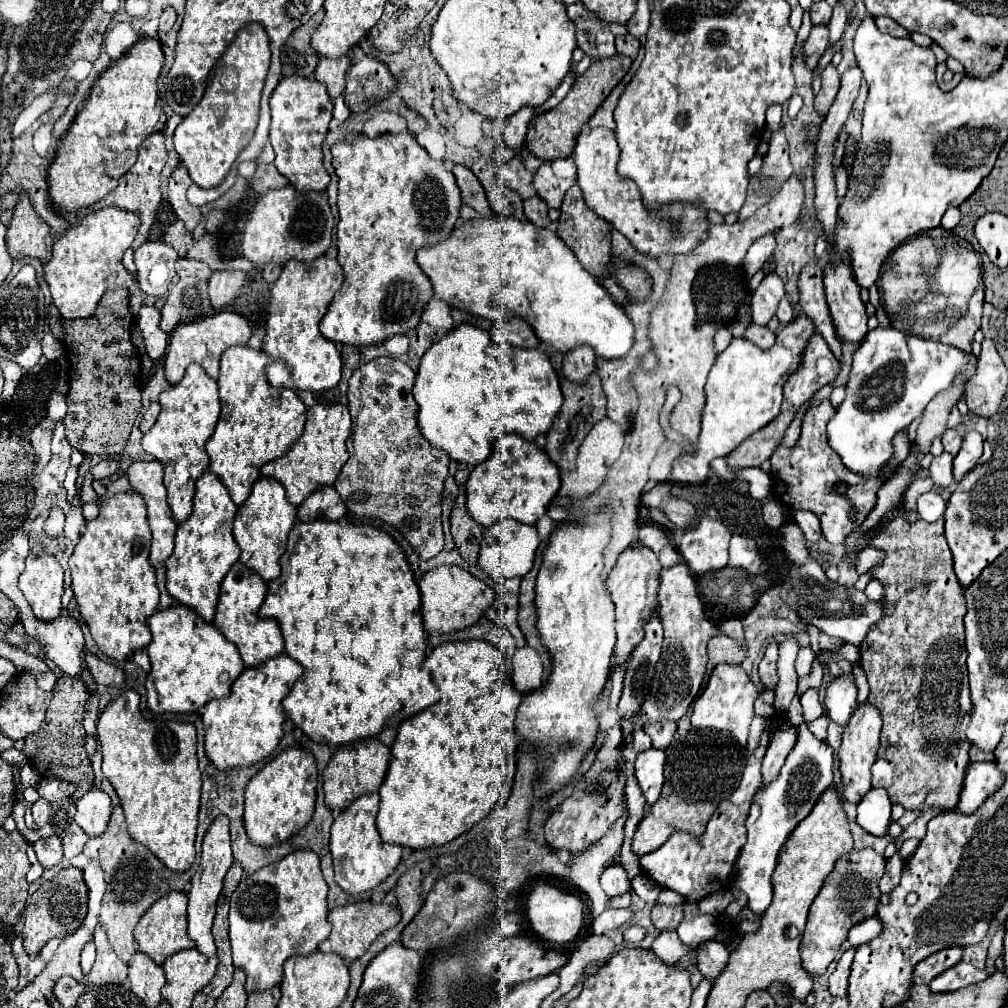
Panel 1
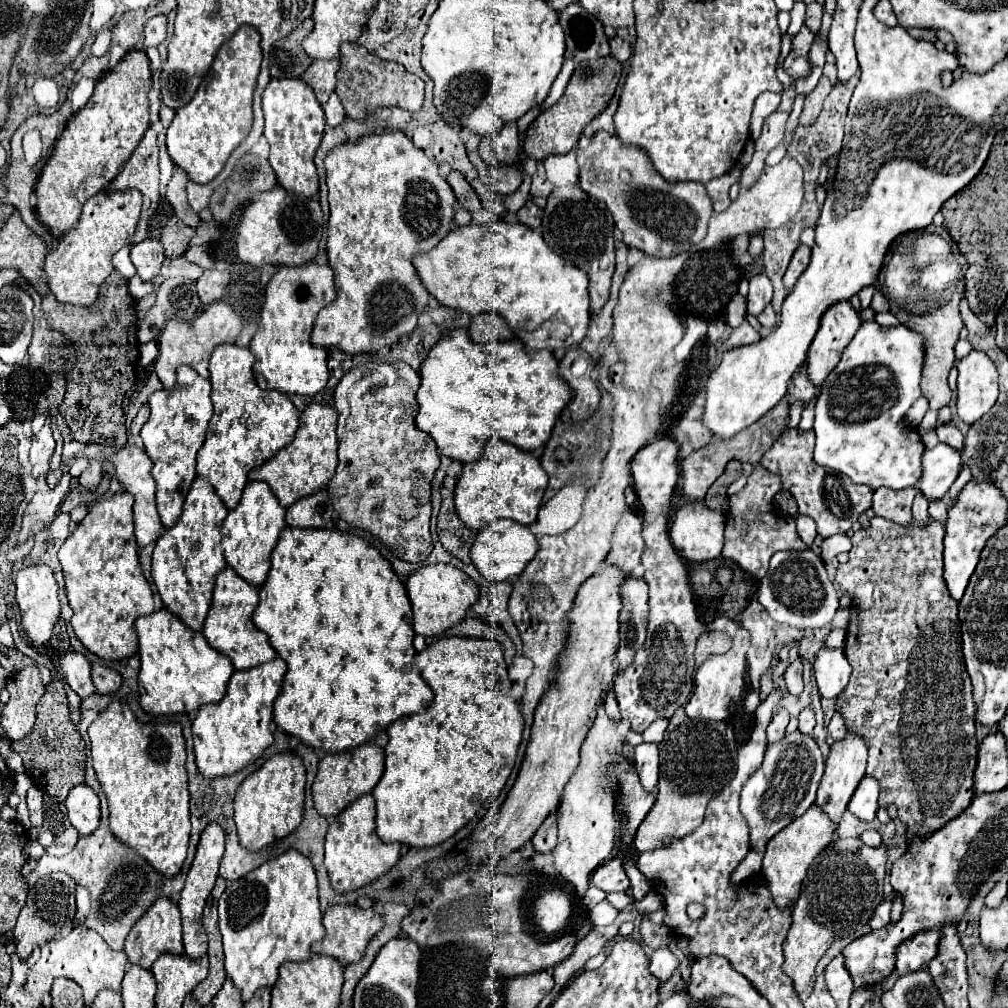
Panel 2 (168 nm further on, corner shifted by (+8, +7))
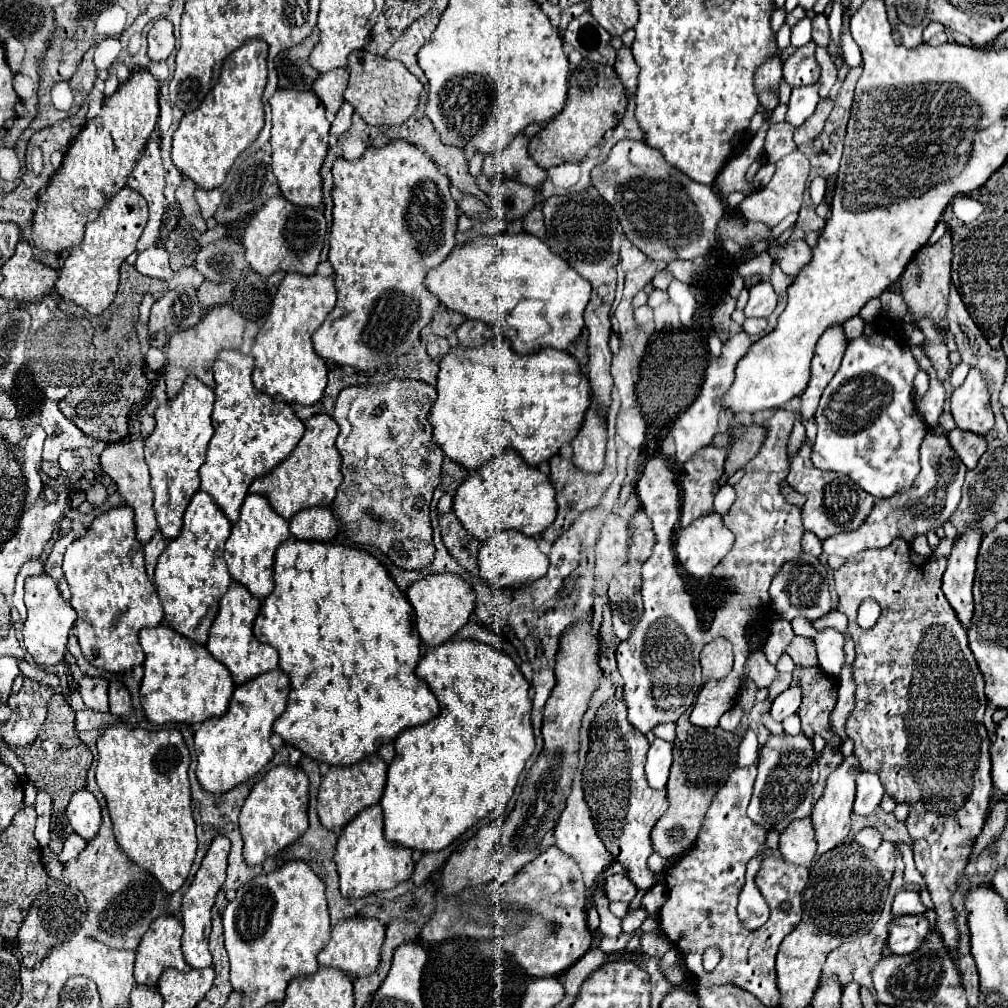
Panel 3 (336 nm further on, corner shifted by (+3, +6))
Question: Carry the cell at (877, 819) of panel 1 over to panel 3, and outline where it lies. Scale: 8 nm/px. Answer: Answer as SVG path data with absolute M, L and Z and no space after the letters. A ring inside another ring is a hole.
M861 772L857 776L855 784L857 784L857 796L855 796L853 812L863 814L863 816L871 814L879 806L881 798L885 794L883 784L879 782L879 776L875 776L871 772Z

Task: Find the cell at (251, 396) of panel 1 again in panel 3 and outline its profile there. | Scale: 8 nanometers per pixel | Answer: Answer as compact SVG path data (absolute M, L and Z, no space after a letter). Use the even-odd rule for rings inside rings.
M239 350L219 352L211 370L215 376L217 396L213 406L215 434L209 442L207 460L199 472L201 490L211 494L229 522L235 524L251 482L259 476L269 474L277 464L281 464L295 450L303 438L305 428L289 404L275 402L267 394L255 390L251 382L251 356L245 356Z

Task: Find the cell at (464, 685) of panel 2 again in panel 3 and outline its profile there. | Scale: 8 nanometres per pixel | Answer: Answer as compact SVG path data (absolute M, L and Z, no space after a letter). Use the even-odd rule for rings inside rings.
M449 640L449 642L441 644L441 646L437 646L433 652L421 656L415 674L421 680L425 680L425 684L431 688L431 692L439 700L441 712L431 722L415 726L415 728L409 728L407 732L401 732L395 738L395 758L389 764L387 786L385 786L385 792L383 792L383 798L381 798L381 808L383 808L383 816L385 816L385 838L389 842L395 842L395 844L405 846L405 848L413 848L413 850L421 850L421 852L439 852L439 850L447 848L455 838L459 838L467 828L475 826L481 818L485 818L489 812L507 808L507 802L511 800L511 796L515 792L519 774L523 772L527 758L535 750L535 736L533 736L533 728L531 728L529 682L525 680L525 676L517 668L517 664L513 664L513 660L505 652L499 652L493 646L477 642L477 640Z

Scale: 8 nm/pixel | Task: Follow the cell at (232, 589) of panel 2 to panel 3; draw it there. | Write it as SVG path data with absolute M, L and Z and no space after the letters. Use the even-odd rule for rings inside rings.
M231 582L227 594L221 598L219 614L217 614L217 618L215 618L215 622L209 630L209 640L207 640L205 646L211 652L211 656L231 672L231 678L233 678L235 686L241 686L247 680L251 680L259 674L271 672L279 666L277 650L271 648L269 644L259 642L253 636L253 622L259 614L259 608L261 608L259 598L251 596L251 592L247 592L247 588L243 588L241 584Z

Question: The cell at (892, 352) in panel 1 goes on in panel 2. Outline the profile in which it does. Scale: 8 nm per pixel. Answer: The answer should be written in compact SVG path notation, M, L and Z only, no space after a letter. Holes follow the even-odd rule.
M864 321L844 349L840 363L828 375L824 389L815 407L813 431L815 432L814 461L848 475L854 483L872 489L890 487L904 489L916 485L922 477L922 441L904 423L904 413L920 397L920 379L924 367L924 337L906 325L882 327L876 321Z

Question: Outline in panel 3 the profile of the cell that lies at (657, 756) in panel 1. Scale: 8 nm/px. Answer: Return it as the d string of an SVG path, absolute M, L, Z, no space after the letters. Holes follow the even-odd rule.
M657 738L649 752L647 752L647 764L645 764L645 774L649 780L651 788L665 788L667 786L667 776L669 776L669 768L673 762L673 744L667 740Z

